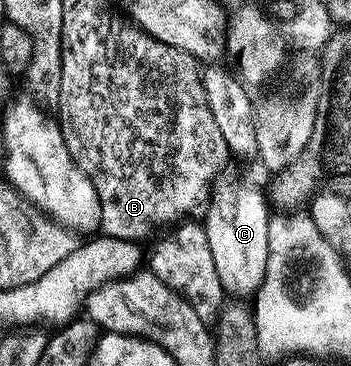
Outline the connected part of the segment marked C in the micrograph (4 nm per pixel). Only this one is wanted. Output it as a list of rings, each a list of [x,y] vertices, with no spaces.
[[[241,188],[216,200],[204,217],[203,227],[211,246],[211,258],[215,258],[219,282],[223,282],[230,297],[256,297],[267,270],[267,226],[271,208],[266,193],[262,189],[260,192],[257,188]]]

